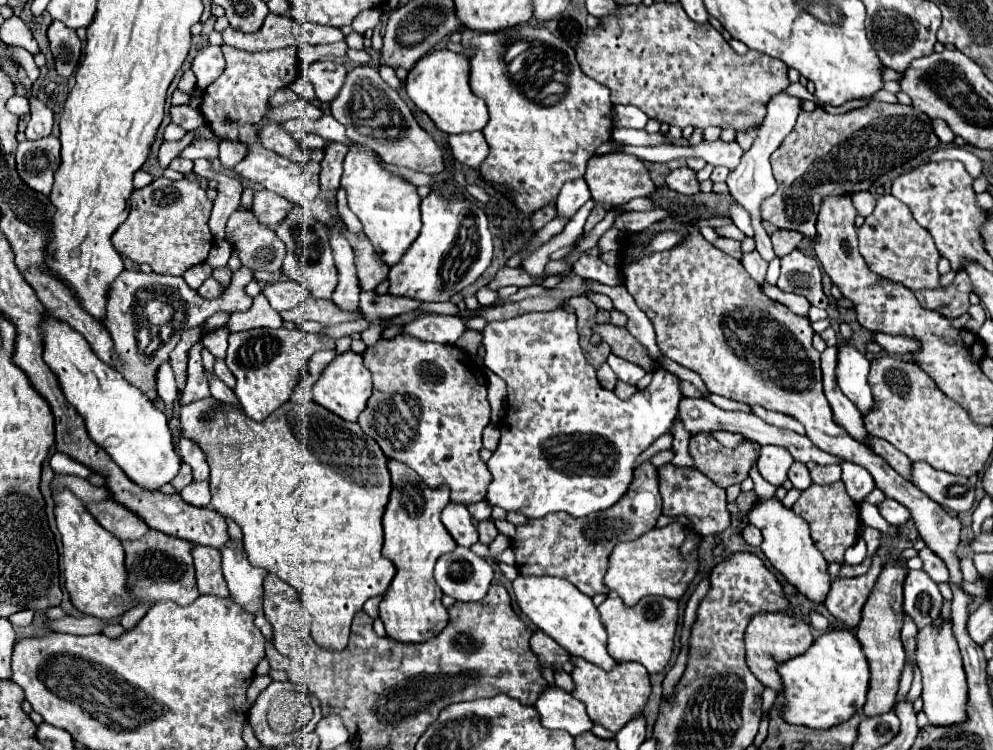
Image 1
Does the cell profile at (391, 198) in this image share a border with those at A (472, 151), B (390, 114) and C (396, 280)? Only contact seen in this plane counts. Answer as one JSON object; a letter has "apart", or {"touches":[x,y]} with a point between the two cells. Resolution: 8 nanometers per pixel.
{"A":"apart","B":{"touches":[370,148]},"C":{"touches":[416,237]}}

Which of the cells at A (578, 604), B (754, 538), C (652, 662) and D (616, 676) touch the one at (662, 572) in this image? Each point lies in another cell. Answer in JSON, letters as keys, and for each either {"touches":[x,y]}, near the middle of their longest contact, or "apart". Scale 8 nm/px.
{"A":"apart","B":"apart","C":{"touches":[642,597]},"D":"apart"}

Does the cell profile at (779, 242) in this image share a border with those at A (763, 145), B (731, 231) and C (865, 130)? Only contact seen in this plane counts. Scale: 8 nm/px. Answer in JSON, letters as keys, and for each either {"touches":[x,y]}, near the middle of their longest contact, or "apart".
{"A":{"touches":[771,243]},"B":"apart","C":{"touches":[789,230]}}

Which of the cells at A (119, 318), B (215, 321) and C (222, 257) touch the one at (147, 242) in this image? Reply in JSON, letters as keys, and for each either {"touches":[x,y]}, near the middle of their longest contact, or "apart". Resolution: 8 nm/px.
{"A":{"touches":[166,274]},"B":"apart","C":{"touches":[209,251]}}

